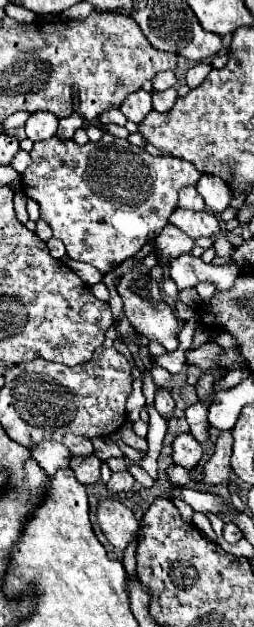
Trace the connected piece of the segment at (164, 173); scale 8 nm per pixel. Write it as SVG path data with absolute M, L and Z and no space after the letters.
M104 133L100 141L96 141L96 143L88 141L86 145L78 145L72 139L70 141L60 141L58 137L52 137L52 139L34 143L34 149L30 151L30 155L32 155L32 165L22 173L22 185L24 185L26 197L38 201L38 205L40 205L40 219L44 219L52 227L54 237L60 239L66 245L66 253L74 261L84 261L84 263L94 265L102 275L110 273L116 265L120 265L128 257L134 257L148 239L156 239L160 235L160 231L164 229L164 225L168 223L168 217L172 215L172 211L178 207L178 193L180 193L180 189L190 187L190 185L196 185L198 179L200 179L200 173L196 171L196 167L192 167L190 161L180 159L180 157L154 157L148 151L144 151L142 147L132 145L128 139L120 139L120 137L110 135L110 133Z

